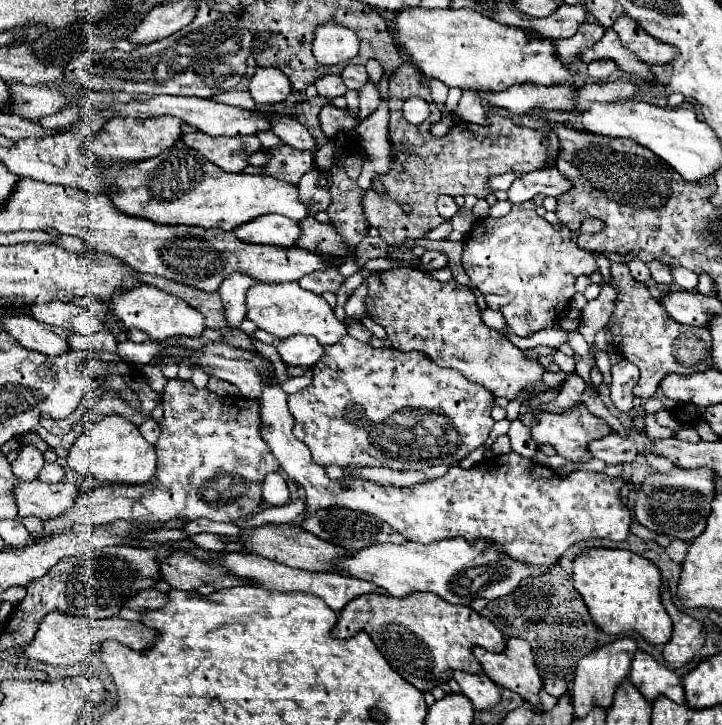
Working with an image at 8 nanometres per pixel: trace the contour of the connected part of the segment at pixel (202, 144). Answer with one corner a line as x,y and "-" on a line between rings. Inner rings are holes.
193,132
193,134
183,134
181,140
189,148
203,154
207,160
221,166
225,172
241,172
247,166
247,158
253,152
261,150
261,142
256,136
215,138
203,132

